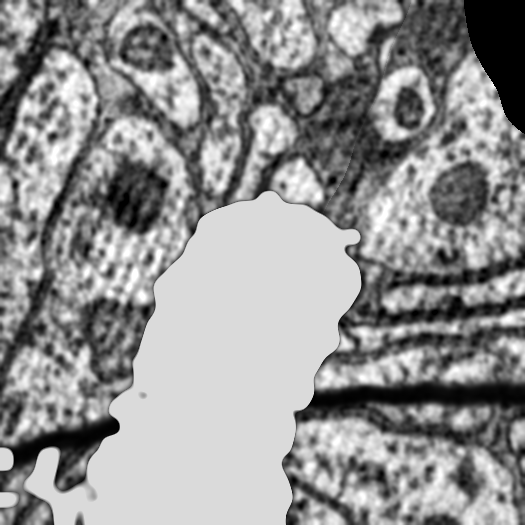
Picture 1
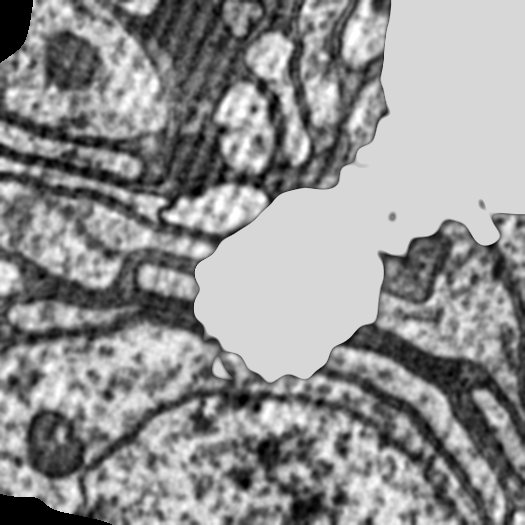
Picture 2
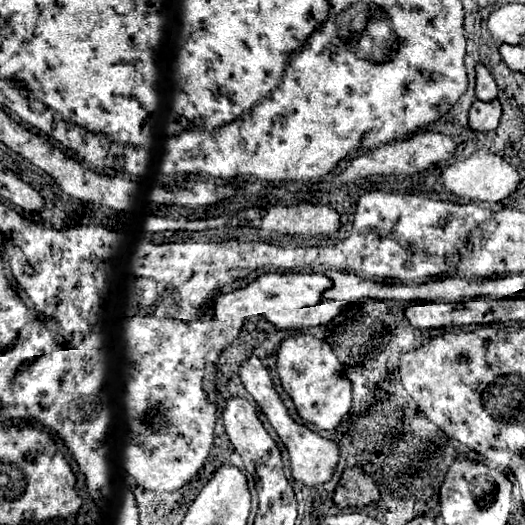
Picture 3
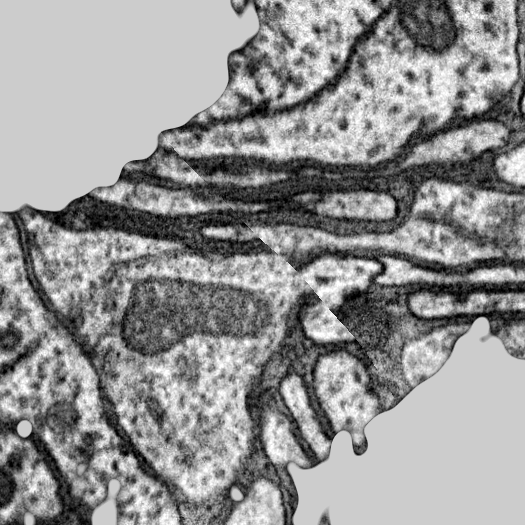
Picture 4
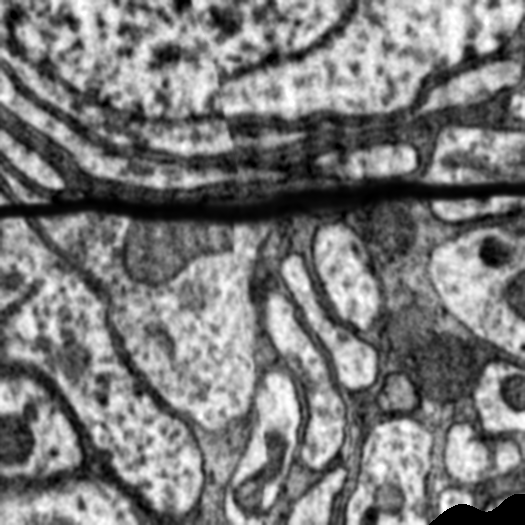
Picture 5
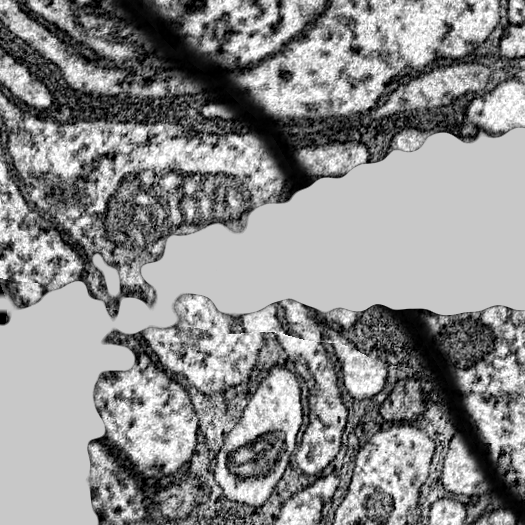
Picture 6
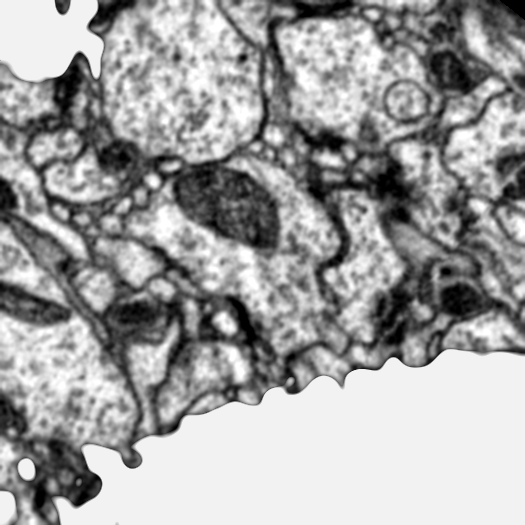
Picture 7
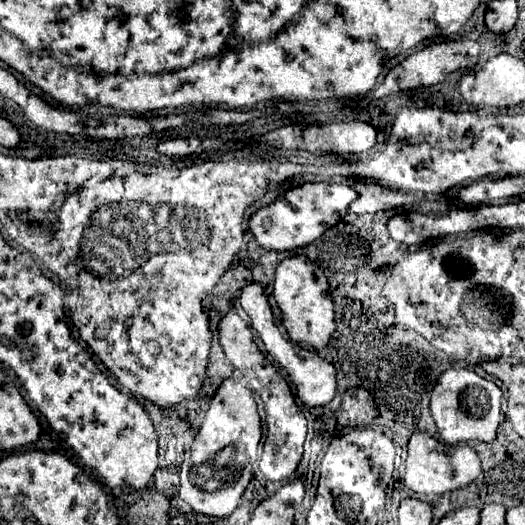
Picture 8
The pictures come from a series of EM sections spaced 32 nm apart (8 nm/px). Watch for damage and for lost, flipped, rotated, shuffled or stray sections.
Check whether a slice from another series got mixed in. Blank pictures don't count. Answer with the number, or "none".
7

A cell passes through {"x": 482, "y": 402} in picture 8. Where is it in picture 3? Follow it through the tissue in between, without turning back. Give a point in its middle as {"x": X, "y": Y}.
{"x": 476, "y": 500}

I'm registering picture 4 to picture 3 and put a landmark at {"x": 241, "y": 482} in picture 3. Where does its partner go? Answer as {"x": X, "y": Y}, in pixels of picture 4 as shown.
{"x": 276, "y": 497}

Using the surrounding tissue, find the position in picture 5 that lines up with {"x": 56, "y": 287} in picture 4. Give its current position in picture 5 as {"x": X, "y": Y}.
{"x": 55, "y": 226}

